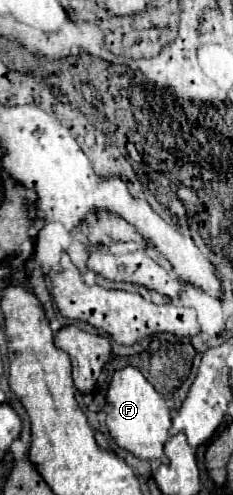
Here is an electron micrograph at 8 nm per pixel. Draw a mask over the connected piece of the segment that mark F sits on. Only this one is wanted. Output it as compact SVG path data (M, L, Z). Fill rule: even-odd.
M125 367L115 371L109 391L107 391L107 429L115 443L131 451L139 459L159 459L166 462L164 453L165 441L169 439L171 415L167 401L153 389L153 385L141 375L137 367Z

